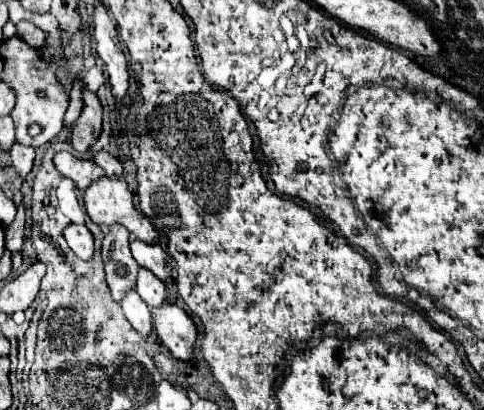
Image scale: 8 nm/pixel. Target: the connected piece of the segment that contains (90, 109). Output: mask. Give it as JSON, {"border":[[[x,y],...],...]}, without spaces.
{"border":[[[89,89],[83,91],[83,113],[71,131],[71,145],[75,151],[85,153],[101,135],[101,103]]]}

